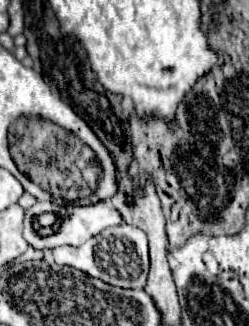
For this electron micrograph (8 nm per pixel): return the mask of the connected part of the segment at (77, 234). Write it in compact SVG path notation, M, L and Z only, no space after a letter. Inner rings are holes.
M101 201L97 205L87 205L87 207L81 207L81 205L55 205L55 203L35 203L33 207L29 207L25 211L25 223L23 223L23 237L25 241L37 249L37 251L43 251L43 249L53 249L53 247L61 247L61 245L71 245L71 247L79 247L83 245L87 239L99 235L103 229L107 227L115 227L115 225L121 225L123 219L121 215L117 213L117 209L113 209L109 203ZM43 213L53 213L57 217L57 225L53 227L41 227L39 223L39 217Z

